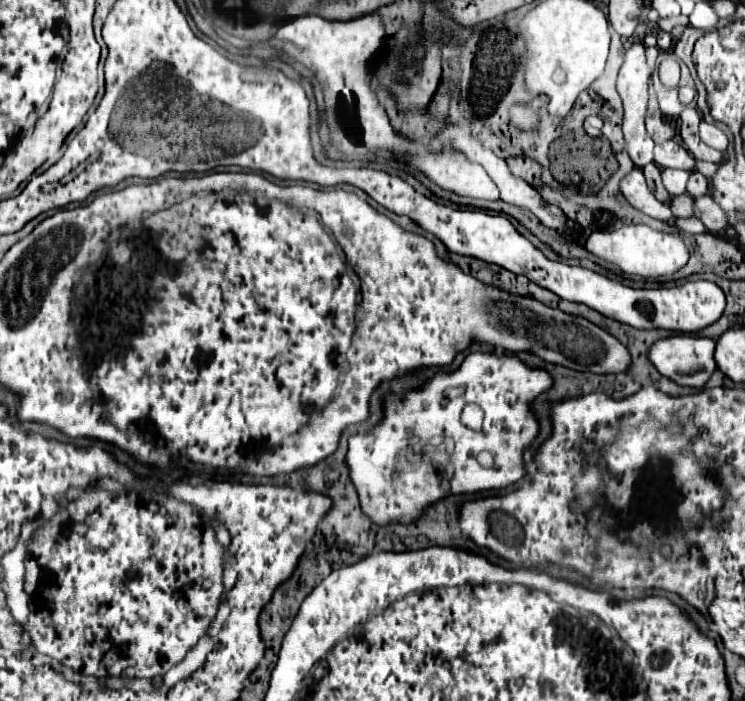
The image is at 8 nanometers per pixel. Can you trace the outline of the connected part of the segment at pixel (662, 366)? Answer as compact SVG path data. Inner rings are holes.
M676 334L676 336L668 336L668 338L660 338L656 340L650 348L648 348L648 358L650 362L656 366L656 370L674 380L680 386L694 386L694 388L702 388L706 384L706 380L710 378L710 374L716 368L714 362L714 340L712 338L700 338L700 336L690 336L690 334Z

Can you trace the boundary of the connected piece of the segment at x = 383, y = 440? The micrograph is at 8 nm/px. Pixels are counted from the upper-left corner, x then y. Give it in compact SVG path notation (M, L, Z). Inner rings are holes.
M474 352L464 358L456 372L436 374L422 390L410 392L404 400L396 396L386 398L386 418L380 426L366 434L354 434L348 440L346 464L364 514L376 524L388 524L396 518L400 522L412 522L430 502L446 496L442 490L442 474L434 462L422 454L422 444L426 444L424 440L428 438L440 438L436 446L440 464L454 466L454 476L448 480L452 494L494 490L518 482L524 474L522 450L538 434L530 402L550 386L552 378L548 372L532 370L516 356ZM468 402L484 410L482 430L470 430L460 422L460 412ZM480 452L492 454L494 464L490 468L478 462Z

